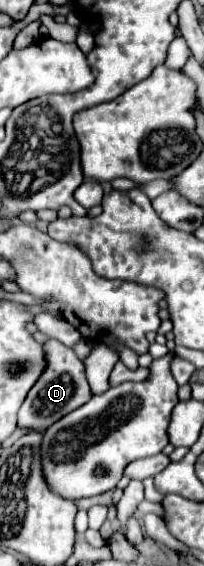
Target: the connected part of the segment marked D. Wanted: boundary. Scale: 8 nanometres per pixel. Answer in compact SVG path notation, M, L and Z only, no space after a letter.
M83 337L74 346L74 351L66 345L62 345L58 339L50 339L48 343L44 343L48 367L42 373L42 377L36 381L36 385L30 389L26 401L22 403L22 407L18 411L18 427L44 433L52 423L56 423L70 411L78 409L92 397L90 385L86 381L86 369L84 369L84 363L80 361L89 355L92 348L93 343Z

